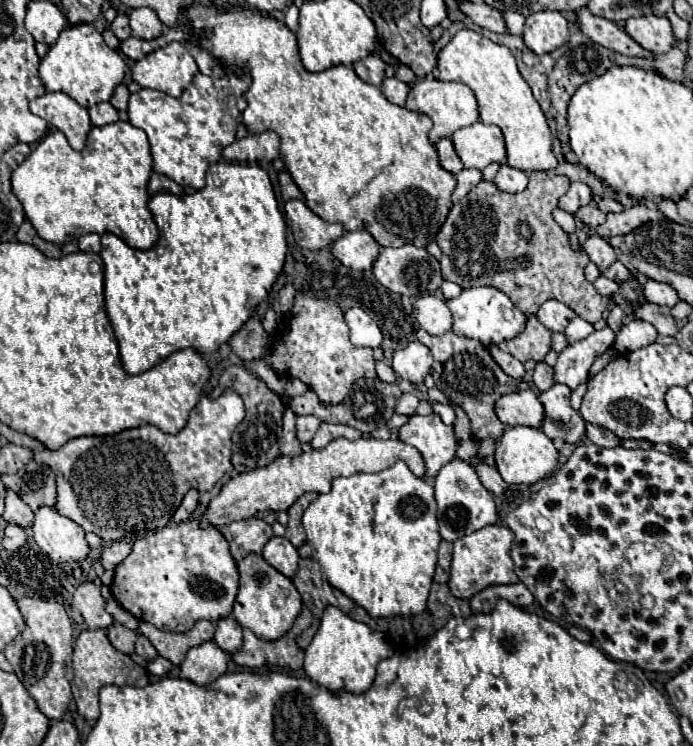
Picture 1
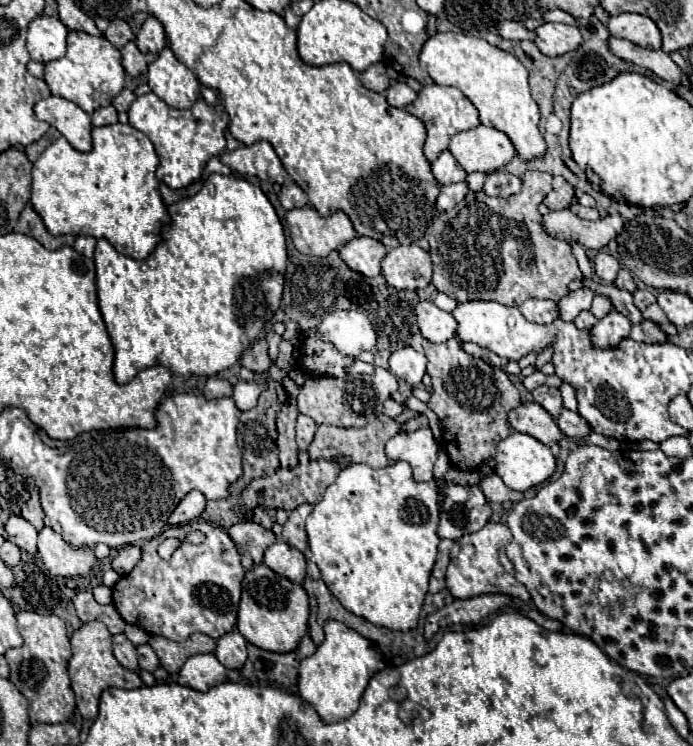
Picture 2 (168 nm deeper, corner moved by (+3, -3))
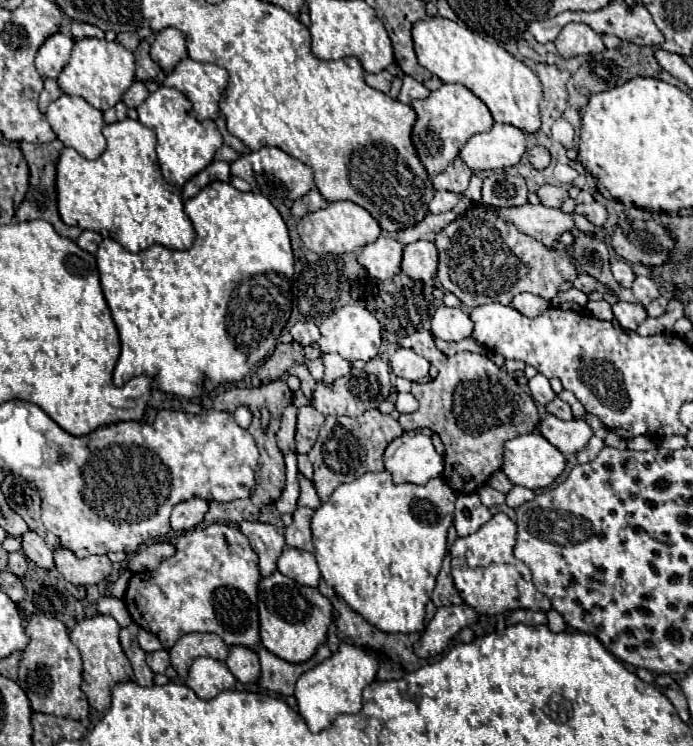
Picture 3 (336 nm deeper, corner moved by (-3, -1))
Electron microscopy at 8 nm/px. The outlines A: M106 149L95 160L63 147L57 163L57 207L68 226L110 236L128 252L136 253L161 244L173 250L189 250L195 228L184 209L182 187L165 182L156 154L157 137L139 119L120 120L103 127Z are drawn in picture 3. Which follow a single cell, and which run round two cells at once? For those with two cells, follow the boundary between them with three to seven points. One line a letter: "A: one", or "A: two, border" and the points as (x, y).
A: one

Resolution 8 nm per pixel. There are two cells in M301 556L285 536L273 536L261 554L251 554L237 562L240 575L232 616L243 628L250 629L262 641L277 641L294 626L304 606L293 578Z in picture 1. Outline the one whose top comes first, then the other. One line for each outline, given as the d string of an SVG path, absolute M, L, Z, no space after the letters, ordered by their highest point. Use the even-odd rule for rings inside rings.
M273 536L261 553L265 561L276 568L282 575L295 578L301 556L298 548L292 545L285 536Z
M251 554L247 558L237 562L240 575L238 594L233 606L232 616L243 628L250 629L258 639L262 641L277 641L284 637L294 626L304 606L300 592L296 589L292 580L285 577L276 568L269 565L261 554Z

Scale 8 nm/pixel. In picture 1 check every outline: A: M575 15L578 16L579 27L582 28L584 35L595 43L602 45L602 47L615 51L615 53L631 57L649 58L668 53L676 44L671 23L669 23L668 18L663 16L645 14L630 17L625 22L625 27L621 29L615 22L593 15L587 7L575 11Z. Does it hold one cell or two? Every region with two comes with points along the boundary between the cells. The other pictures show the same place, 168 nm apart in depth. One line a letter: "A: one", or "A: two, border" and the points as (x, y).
A: two, border (622, 29), (638, 42), (653, 55)

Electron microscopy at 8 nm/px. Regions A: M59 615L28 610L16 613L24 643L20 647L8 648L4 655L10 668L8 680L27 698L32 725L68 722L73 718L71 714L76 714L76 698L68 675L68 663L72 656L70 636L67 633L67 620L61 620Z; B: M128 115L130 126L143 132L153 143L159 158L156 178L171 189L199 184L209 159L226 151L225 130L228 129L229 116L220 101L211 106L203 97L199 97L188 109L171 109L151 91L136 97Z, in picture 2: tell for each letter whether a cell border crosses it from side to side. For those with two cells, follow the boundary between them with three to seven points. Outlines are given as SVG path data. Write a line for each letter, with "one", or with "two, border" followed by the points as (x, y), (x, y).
A: one
B: one

